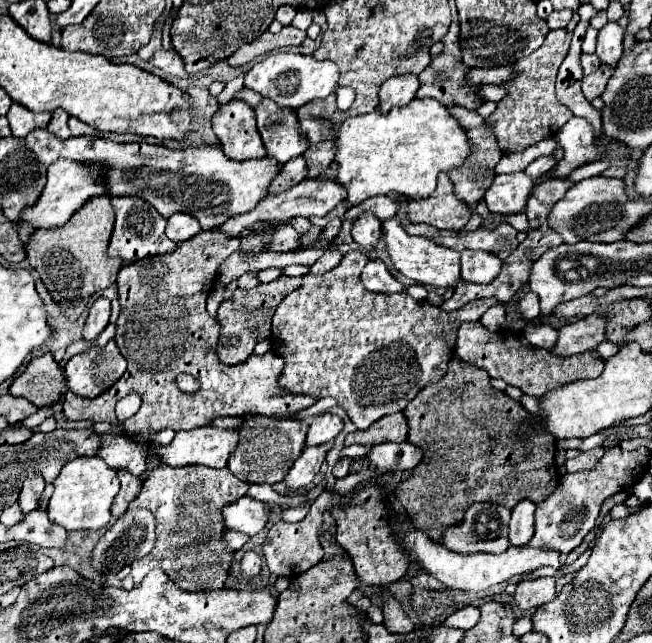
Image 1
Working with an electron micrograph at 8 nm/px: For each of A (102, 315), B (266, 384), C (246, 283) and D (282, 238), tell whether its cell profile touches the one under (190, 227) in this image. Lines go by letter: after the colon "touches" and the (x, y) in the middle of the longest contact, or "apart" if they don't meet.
A: apart
B: touches (189, 238)
C: apart
D: apart

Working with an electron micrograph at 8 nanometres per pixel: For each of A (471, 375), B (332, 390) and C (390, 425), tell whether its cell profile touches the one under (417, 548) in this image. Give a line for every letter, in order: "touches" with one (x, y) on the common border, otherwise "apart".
A: touches (421, 531)
B: apart
C: apart

